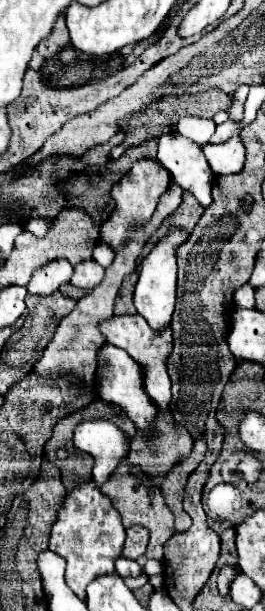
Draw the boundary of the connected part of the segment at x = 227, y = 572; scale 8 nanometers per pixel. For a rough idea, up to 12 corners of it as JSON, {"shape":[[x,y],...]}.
{"shape":[[224,565],[218,573],[218,591],[230,593],[230,583],[238,575],[236,565]]}

